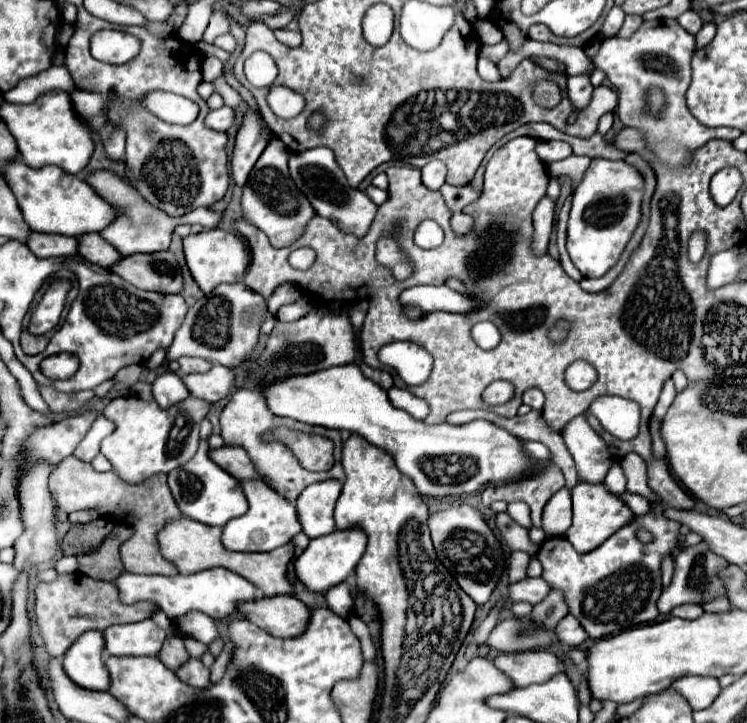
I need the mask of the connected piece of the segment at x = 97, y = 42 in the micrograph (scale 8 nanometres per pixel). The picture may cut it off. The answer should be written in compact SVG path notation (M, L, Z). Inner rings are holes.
M99 30L91 36L91 56L110 64L124 64L139 52L139 40L117 30Z

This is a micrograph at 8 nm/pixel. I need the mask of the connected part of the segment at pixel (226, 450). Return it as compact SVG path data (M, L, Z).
M225 444L221 448L211 448L209 458L213 462L217 462L217 466L221 466L225 472L235 476L237 480L259 478L253 464L251 464L251 460L249 460L249 456L247 456L247 452L241 446Z

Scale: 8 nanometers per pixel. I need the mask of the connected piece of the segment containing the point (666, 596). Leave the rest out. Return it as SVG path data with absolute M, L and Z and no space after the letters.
M701 542L697 546L683 548L675 556L675 574L673 574L671 586L663 590L663 594L661 594L659 602L657 602L659 612L667 614L675 606L681 606L681 604L705 604L705 602L711 602L715 598L727 598L727 586L719 578L719 574L727 566L729 566L729 562L725 558L719 558L705 542Z

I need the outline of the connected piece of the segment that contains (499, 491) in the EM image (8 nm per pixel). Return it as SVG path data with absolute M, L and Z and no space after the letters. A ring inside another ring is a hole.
M548 463L543 471L531 474L519 482L509 482L505 486L489 486L483 490L483 504L489 506L495 500L503 502L525 502L531 508L531 520L535 526L541 526L541 512L547 500L565 486L561 470Z

